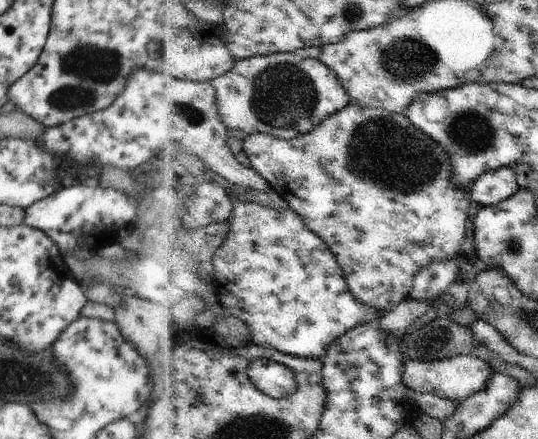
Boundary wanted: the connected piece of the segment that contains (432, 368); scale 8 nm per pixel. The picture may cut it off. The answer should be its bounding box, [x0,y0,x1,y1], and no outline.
[403,354,497,403]

